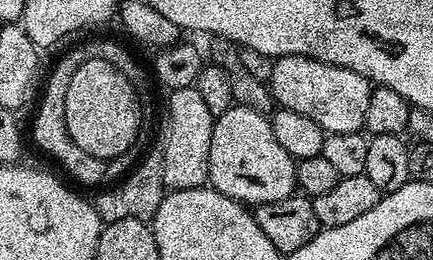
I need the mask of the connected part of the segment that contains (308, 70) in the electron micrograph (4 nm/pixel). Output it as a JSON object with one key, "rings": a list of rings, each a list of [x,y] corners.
{"rings":[[[284,56],[274,59],[272,76],[268,83],[270,97],[281,109],[300,112],[320,124],[327,134],[359,132],[368,113],[368,96],[372,84],[360,72],[329,66],[308,56]]]}

